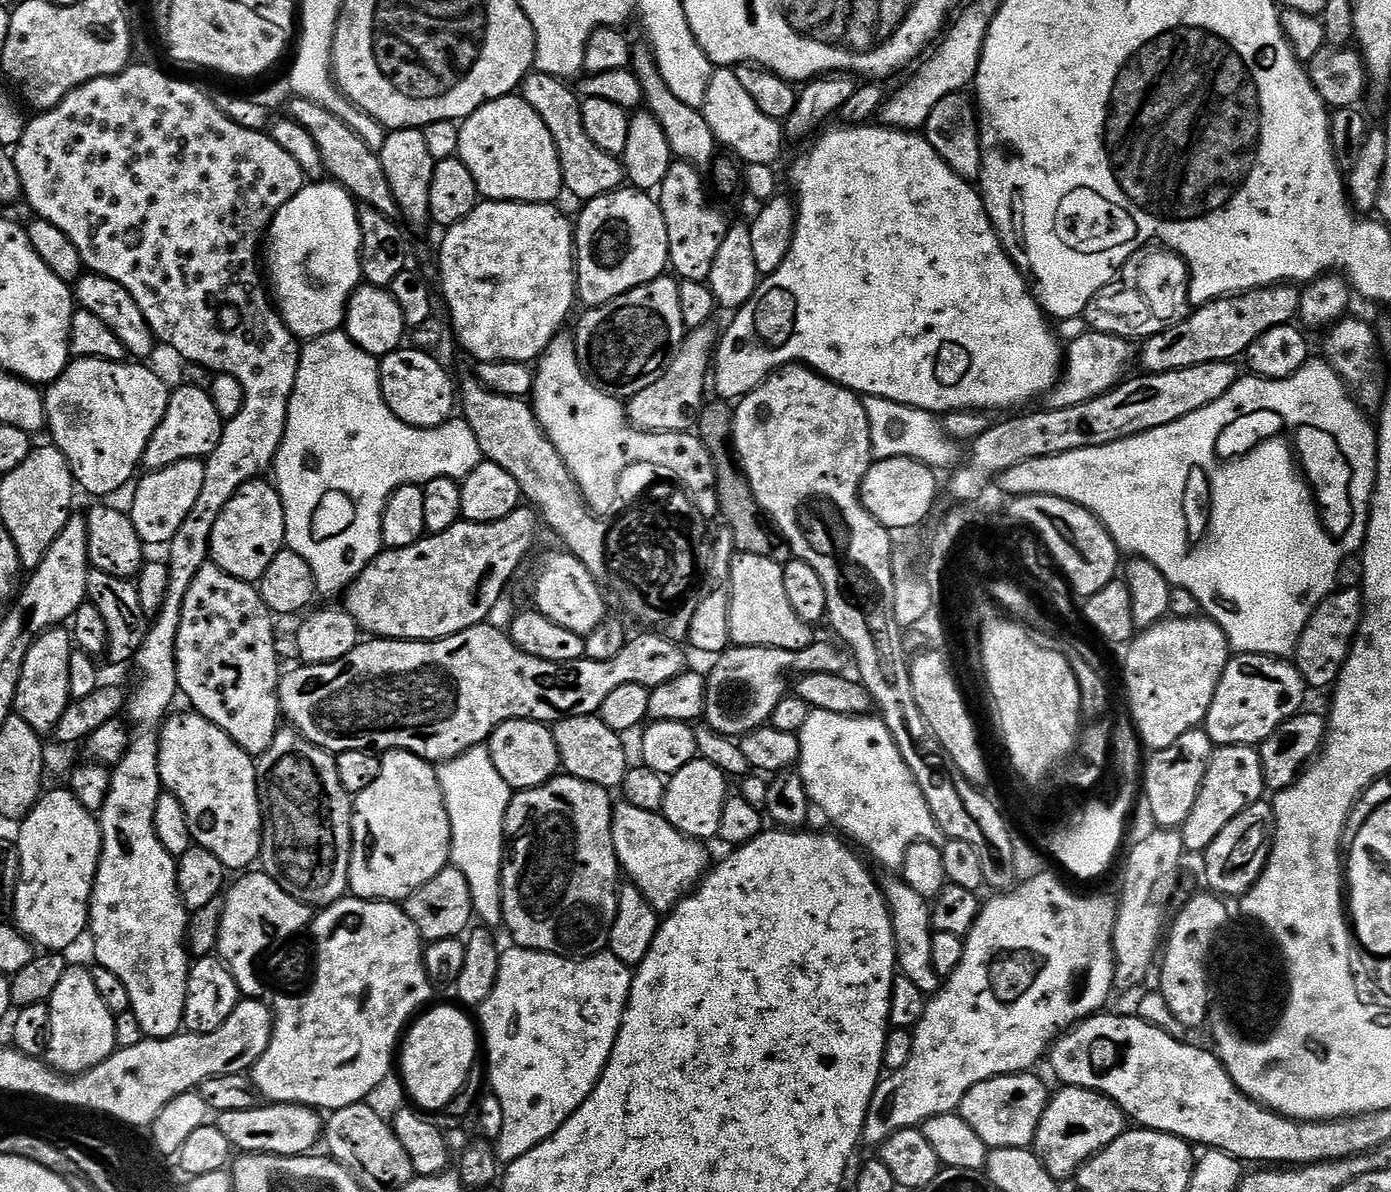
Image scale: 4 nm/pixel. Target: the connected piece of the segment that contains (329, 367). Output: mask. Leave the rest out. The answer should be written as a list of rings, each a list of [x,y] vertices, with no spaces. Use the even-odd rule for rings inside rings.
[[[337,330],[326,332],[321,336],[315,336],[312,340],[303,345],[300,354],[300,365],[296,375],[296,385],[292,391],[292,397],[288,403],[288,421],[284,437],[280,443],[280,449],[276,455],[274,465],[274,483],[276,489],[280,492],[282,506],[284,507],[284,517],[286,518],[286,530],[284,539],[287,547],[291,551],[298,553],[306,558],[306,562],[311,566],[313,574],[316,576],[316,587],[321,593],[337,592],[341,593],[347,589],[348,585],[360,575],[360,571],[371,562],[375,556],[380,555],[385,547],[384,531],[382,522],[384,521],[384,511],[388,505],[388,499],[392,497],[397,490],[404,484],[419,484],[421,486],[428,483],[429,480],[439,476],[448,476],[457,482],[463,481],[464,477],[469,476],[471,472],[482,462],[482,455],[479,450],[478,438],[475,432],[468,425],[464,418],[449,418],[444,423],[437,425],[436,428],[415,428],[414,426],[402,422],[390,410],[390,406],[384,400],[384,395],[380,389],[380,366],[377,357],[371,352],[361,348],[359,343],[347,331]]]

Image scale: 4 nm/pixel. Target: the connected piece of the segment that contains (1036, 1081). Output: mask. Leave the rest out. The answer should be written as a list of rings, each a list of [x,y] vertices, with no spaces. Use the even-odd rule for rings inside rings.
[[[1036,1072],[1000,1075],[972,1086],[958,1113],[989,1149],[1030,1148],[1051,1097],[1051,1091],[1048,1092],[1045,1082]]]

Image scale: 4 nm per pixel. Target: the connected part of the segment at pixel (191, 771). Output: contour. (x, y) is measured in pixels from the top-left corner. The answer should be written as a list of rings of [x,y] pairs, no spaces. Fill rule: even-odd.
[[[185,709],[171,713],[161,725],[160,783],[181,804],[193,843],[218,858],[225,869],[245,871],[265,847],[266,812],[262,800],[260,804],[257,761],[216,723],[195,709]]]

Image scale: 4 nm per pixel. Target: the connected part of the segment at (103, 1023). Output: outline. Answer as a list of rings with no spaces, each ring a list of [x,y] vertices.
[[[76,966],[68,967],[62,974],[62,982],[58,982],[47,1005],[50,1014],[50,1022],[48,1023],[50,1035],[46,1040],[46,1052],[53,1061],[70,1055],[72,1048],[88,1048],[91,1044],[115,1045],[116,1016],[98,990],[89,969],[76,968]]]

